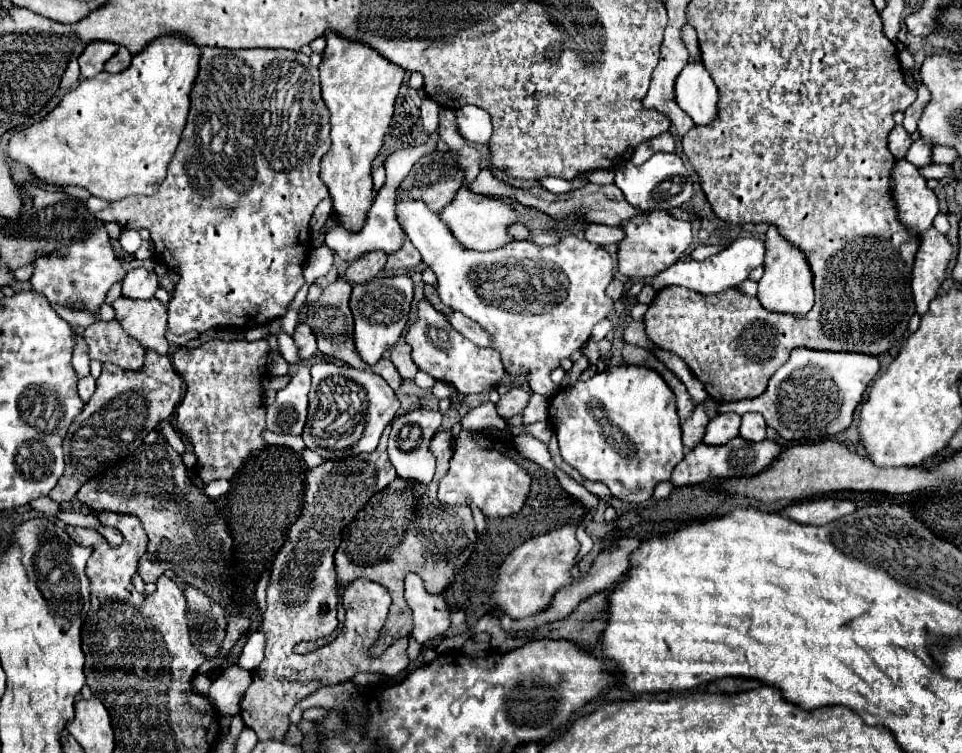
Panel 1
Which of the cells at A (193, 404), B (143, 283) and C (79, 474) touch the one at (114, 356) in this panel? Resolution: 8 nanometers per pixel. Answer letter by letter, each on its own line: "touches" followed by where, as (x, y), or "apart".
A: apart
B: apart
C: touches (127, 369)

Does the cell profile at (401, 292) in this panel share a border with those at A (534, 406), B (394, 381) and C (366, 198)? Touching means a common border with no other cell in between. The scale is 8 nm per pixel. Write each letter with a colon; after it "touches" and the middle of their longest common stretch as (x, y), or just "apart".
A: apart
B: touches (376, 362)
C: apart

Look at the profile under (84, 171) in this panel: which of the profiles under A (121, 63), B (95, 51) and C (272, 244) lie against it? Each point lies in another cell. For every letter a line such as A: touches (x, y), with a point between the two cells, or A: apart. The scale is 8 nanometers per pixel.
A: touches (120, 71)
B: touches (93, 75)
C: touches (178, 142)

